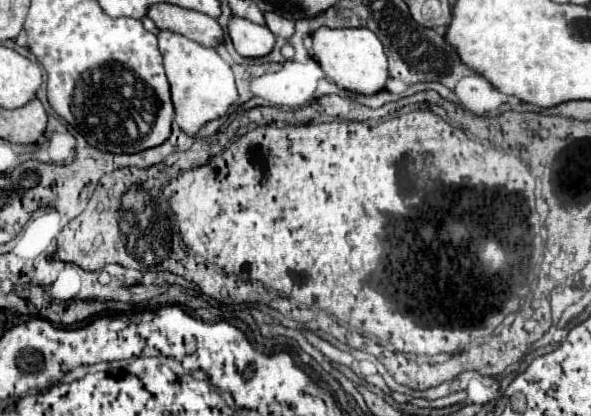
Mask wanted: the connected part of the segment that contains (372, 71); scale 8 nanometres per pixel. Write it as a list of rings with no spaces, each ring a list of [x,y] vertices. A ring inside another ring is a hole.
[[[318,27],[312,31],[312,49],[314,57],[322,69],[322,73],[332,79],[340,89],[352,91],[352,93],[378,93],[384,89],[388,79],[388,63],[382,49],[380,39],[364,27],[356,29],[330,29],[330,27]]]

